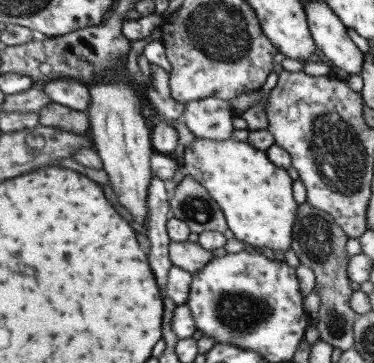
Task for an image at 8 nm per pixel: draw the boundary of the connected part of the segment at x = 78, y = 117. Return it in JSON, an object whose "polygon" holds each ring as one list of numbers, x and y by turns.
{"polygon":[[52,102,39,112,40,124,45,127,58,127,73,133,87,133,90,129,89,119,85,112]]}

